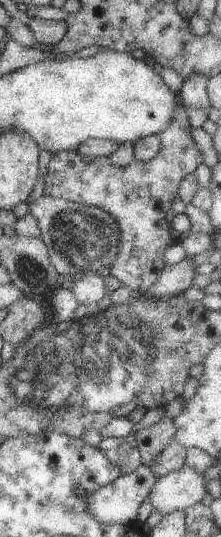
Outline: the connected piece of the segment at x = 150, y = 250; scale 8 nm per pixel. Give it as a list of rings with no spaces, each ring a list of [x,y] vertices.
[[[180,94],[176,102],[173,121],[159,134],[161,147],[152,160],[132,159],[130,164],[119,167],[105,156],[87,164],[76,151],[58,151],[52,154],[45,177],[44,195],[98,207],[114,216],[121,229],[119,252],[105,273],[130,287],[134,294],[146,293],[163,274],[164,254],[173,244],[166,212],[171,210],[180,181],[204,160],[202,152],[188,136],[191,126]]]

